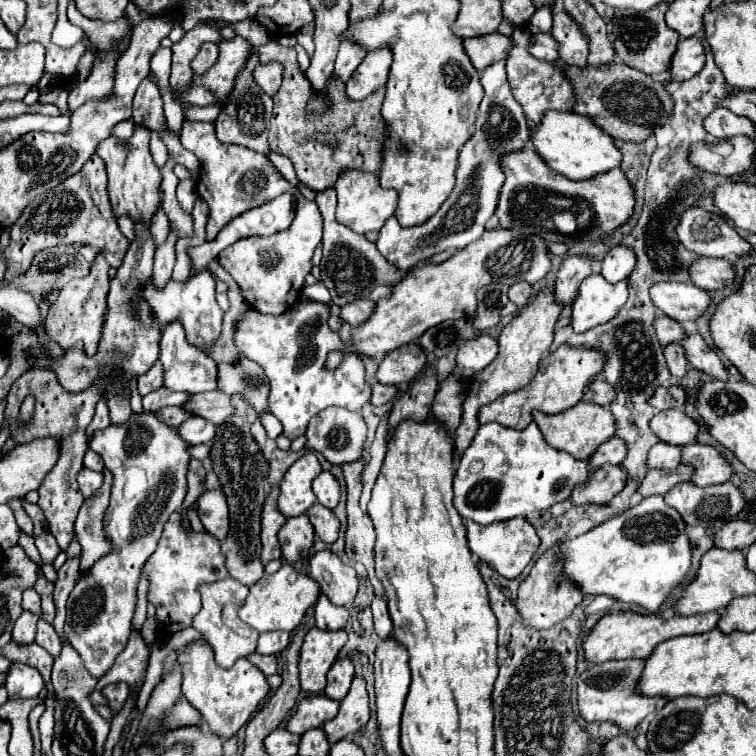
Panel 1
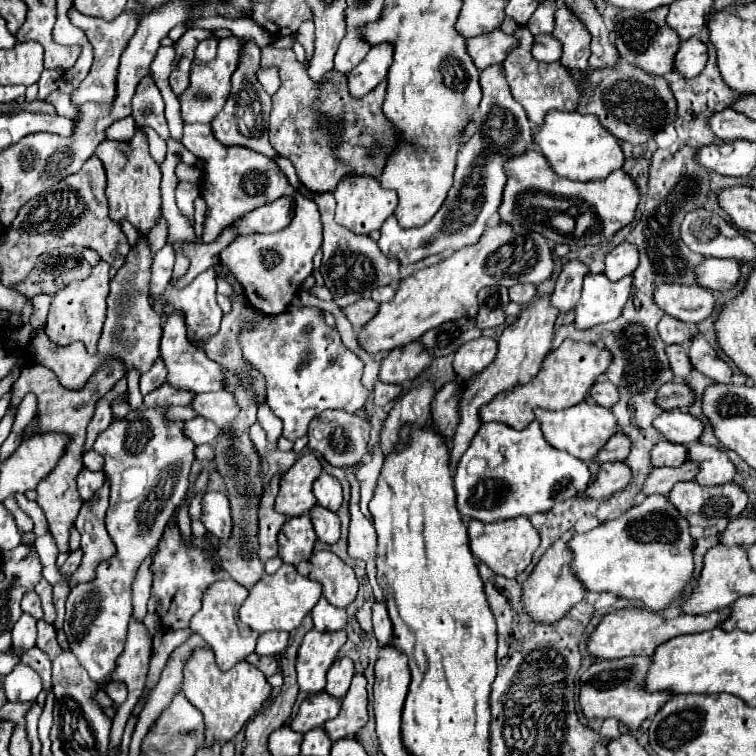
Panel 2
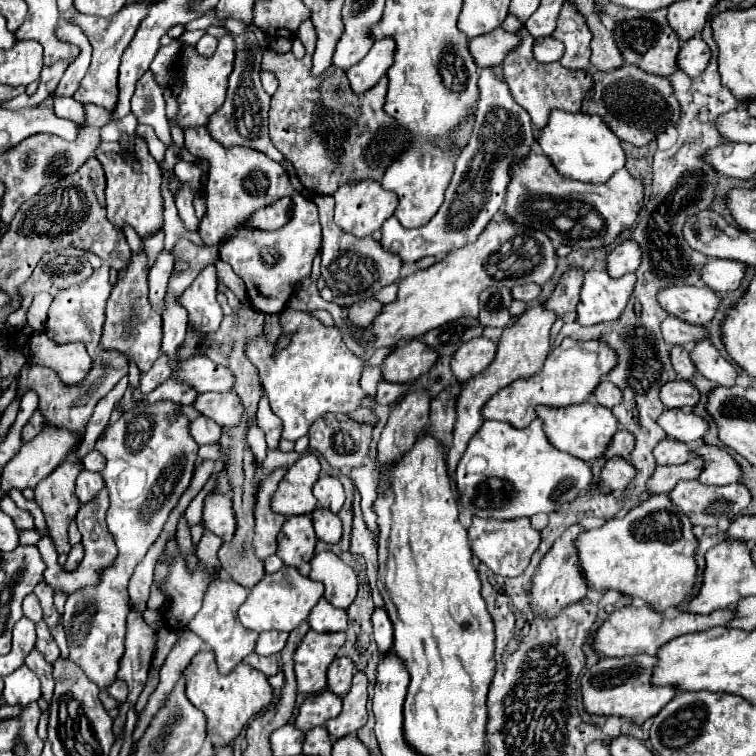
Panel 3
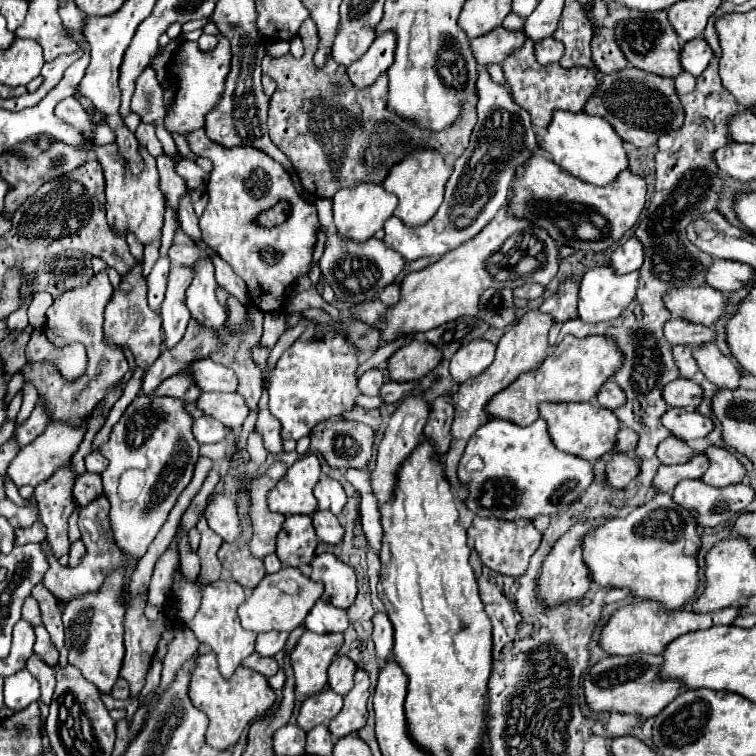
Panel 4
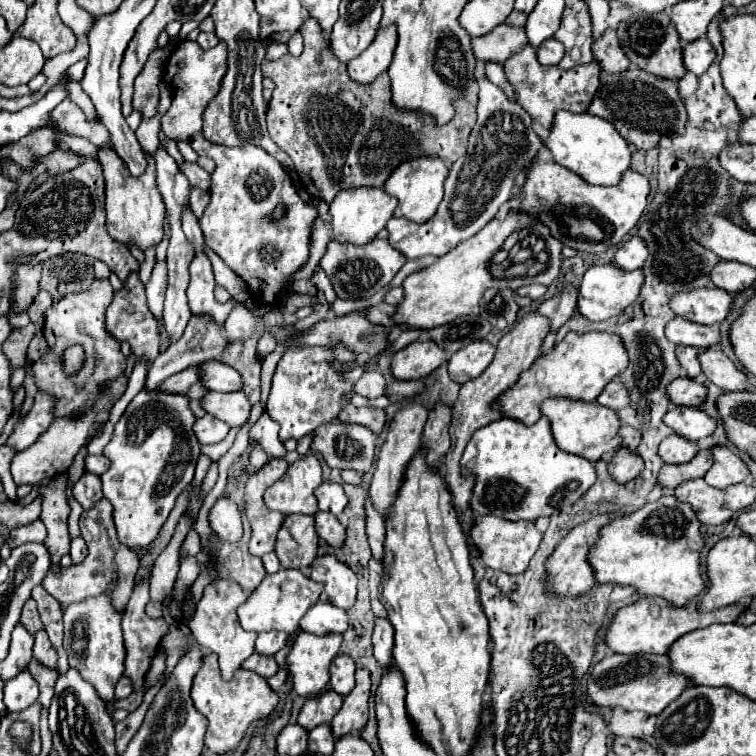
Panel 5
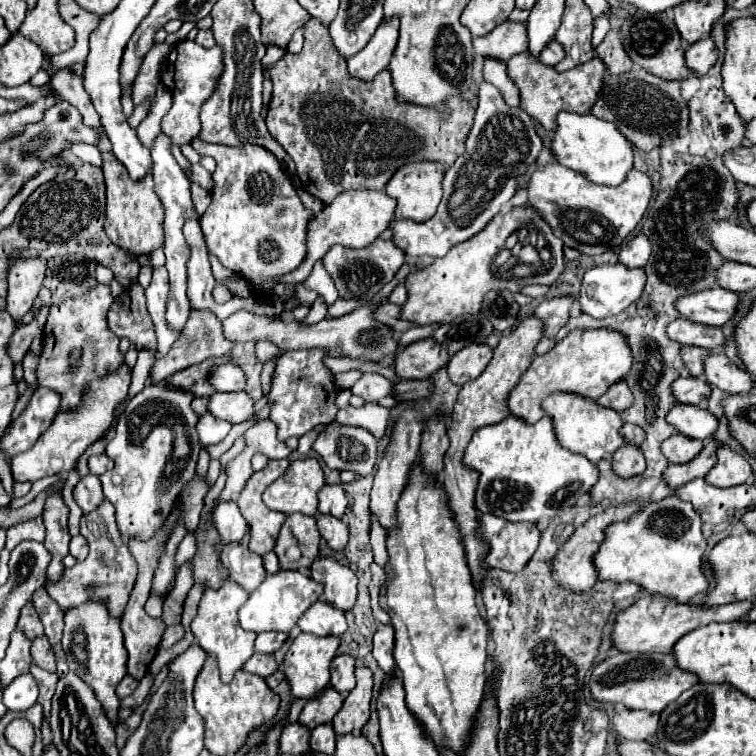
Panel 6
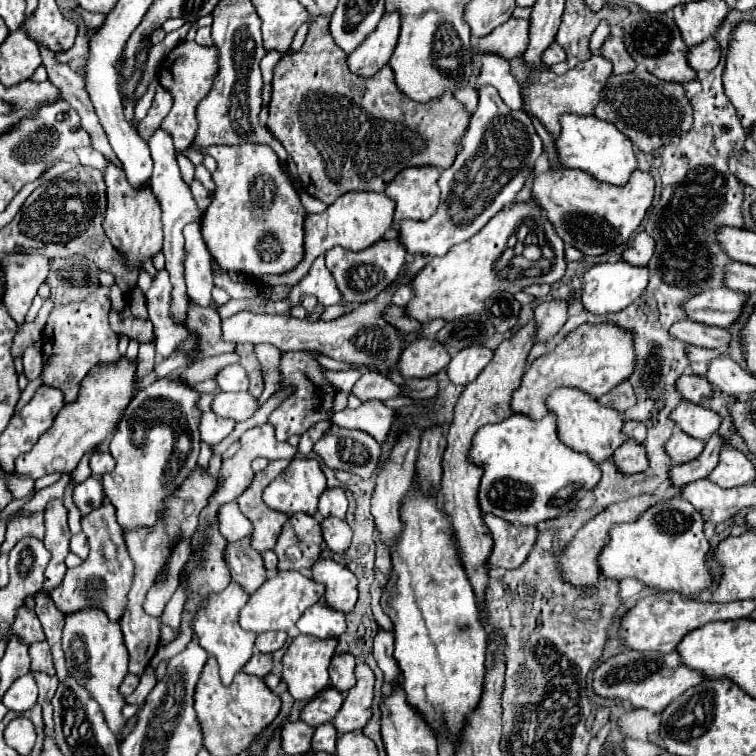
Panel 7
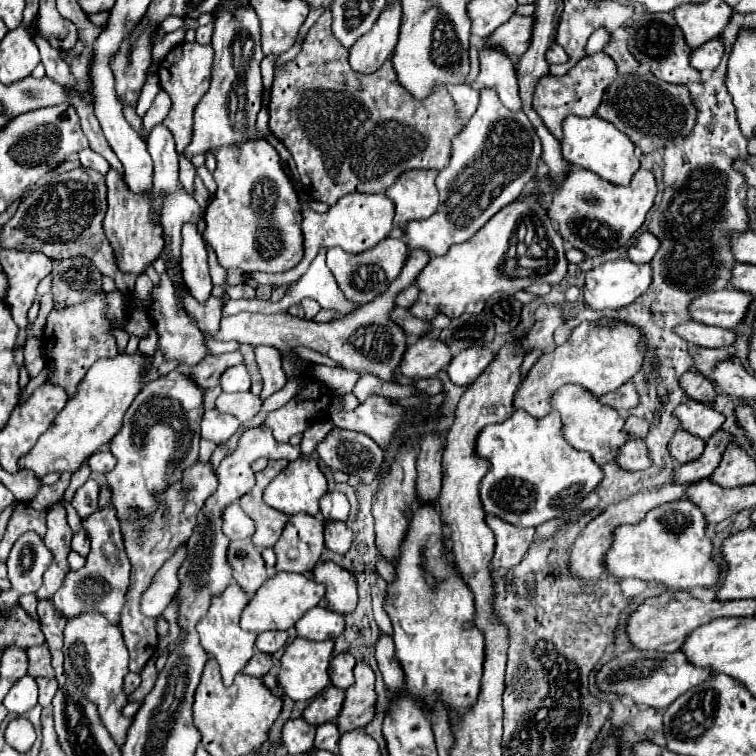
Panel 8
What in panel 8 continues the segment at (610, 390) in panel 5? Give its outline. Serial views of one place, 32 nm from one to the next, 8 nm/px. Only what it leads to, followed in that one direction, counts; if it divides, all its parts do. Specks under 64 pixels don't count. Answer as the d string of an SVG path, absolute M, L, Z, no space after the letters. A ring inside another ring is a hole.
M624 382L618 390L602 396L602 398L598 398L598 400L600 400L602 404L614 408L614 410L630 410L630 408L634 408L634 406L638 404L638 394L636 394L632 382Z

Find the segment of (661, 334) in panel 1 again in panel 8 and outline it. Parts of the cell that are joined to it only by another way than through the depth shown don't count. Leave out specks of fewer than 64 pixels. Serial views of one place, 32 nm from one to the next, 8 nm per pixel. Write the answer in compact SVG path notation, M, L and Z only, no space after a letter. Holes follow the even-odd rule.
M688 320L686 324L682 322L680 326L674 328L678 336L682 336L686 342L704 346L704 348L730 348L734 342L732 330L726 328L714 328L714 326L704 326L694 320Z

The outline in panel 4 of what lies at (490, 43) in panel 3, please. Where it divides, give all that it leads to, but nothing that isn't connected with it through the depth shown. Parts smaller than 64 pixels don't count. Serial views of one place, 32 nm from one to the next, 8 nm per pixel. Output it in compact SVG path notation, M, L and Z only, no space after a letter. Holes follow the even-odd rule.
M498 26L498 30L484 34L482 38L472 38L470 48L478 64L482 66L502 64L508 58L508 54L512 54L514 50L518 50L518 46L522 46L524 40L526 36L522 32L512 32Z

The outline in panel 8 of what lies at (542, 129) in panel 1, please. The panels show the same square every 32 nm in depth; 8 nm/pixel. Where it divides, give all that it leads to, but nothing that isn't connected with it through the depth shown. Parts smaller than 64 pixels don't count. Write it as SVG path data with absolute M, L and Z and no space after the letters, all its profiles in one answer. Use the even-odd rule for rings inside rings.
M566 116L562 122L562 132L564 136L560 140L560 148L564 160L576 168L584 168L598 174L606 182L628 186L634 172L640 168L638 152L636 146L630 142L630 138L626 138L616 126L612 126L606 120L600 120L598 116L588 116L588 118Z

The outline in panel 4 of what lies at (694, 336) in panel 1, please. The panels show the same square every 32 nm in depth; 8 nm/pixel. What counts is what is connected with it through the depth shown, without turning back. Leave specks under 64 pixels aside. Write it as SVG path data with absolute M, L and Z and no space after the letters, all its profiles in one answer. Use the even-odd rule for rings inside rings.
M702 344L694 348L692 354L700 372L718 388L730 388L730 390L738 388L740 372L726 356L722 356L716 344Z

